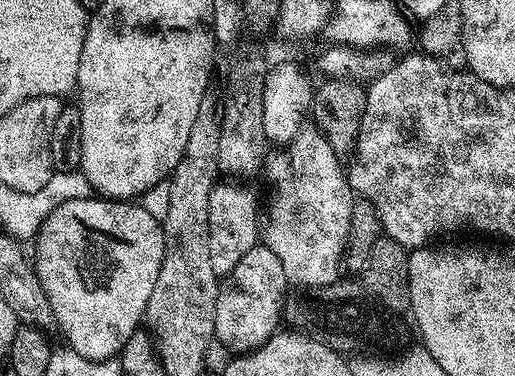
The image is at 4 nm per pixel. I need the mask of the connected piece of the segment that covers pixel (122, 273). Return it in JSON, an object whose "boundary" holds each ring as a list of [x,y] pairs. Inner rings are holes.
{"boundary":[[[91,198],[89,200],[69,200],[56,210],[52,210],[40,226],[36,239],[32,247],[32,263],[36,274],[40,278],[40,286],[44,286],[44,294],[48,294],[48,302],[52,306],[52,314],[58,323],[57,331],[62,332],[65,343],[73,352],[80,354],[89,360],[113,360],[121,353],[123,346],[132,338],[132,334],[139,331],[146,315],[148,298],[152,294],[152,286],[156,286],[156,278],[160,274],[160,266],[164,262],[164,250],[166,249],[166,239],[162,229],[161,219],[153,216],[146,208],[141,208],[141,203],[127,202],[124,200],[112,200],[109,198]]]}

